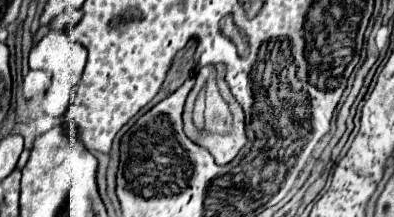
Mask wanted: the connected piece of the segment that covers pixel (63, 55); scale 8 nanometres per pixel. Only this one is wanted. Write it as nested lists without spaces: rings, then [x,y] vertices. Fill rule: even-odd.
[[[48,31],[42,41],[32,49],[30,53],[30,67],[42,67],[46,71],[52,71],[52,85],[42,101],[42,107],[50,115],[64,115],[68,109],[68,101],[72,97],[74,85],[80,81],[82,69],[86,65],[86,49],[78,45],[68,33],[58,33],[58,31]]]

